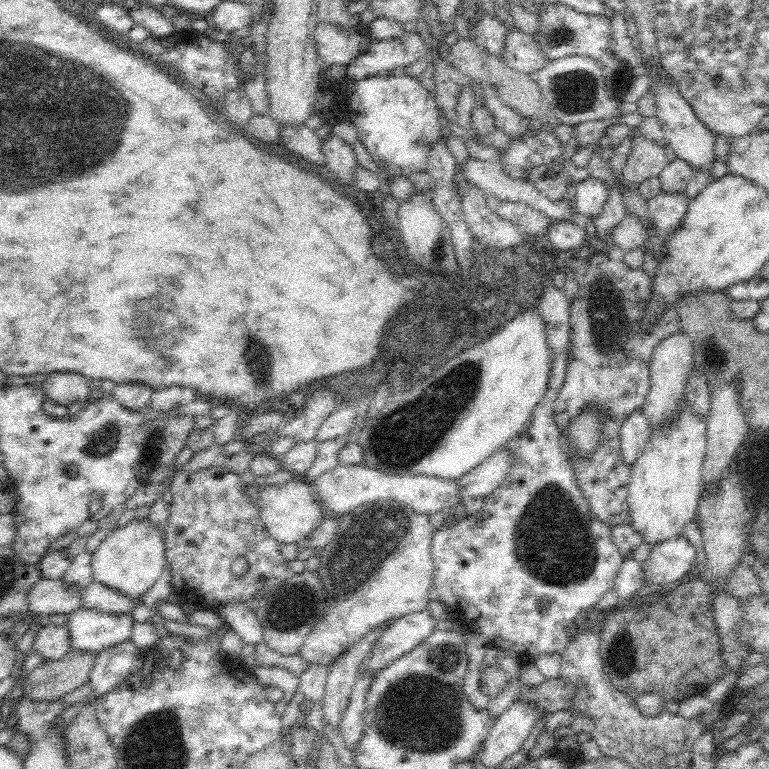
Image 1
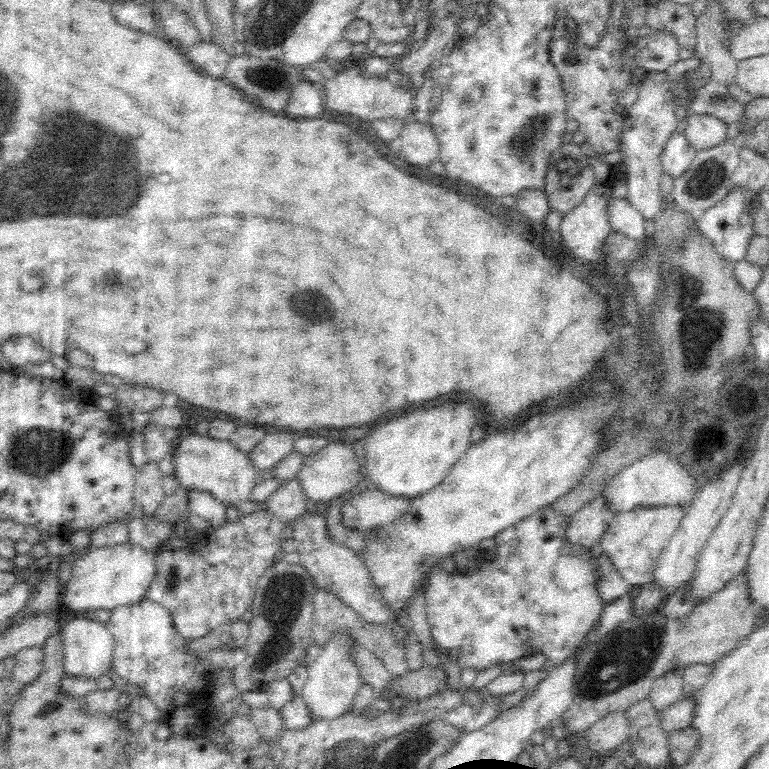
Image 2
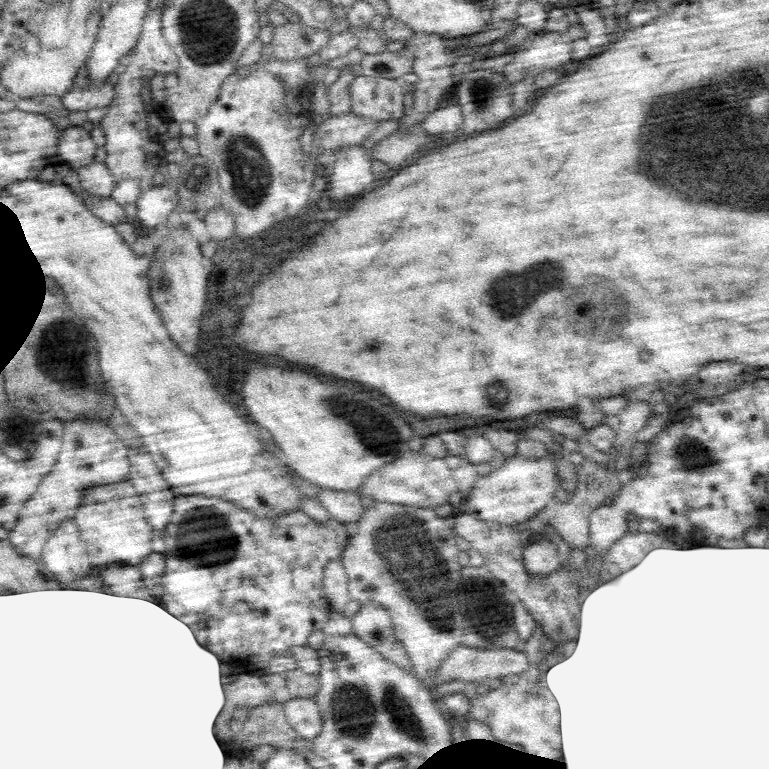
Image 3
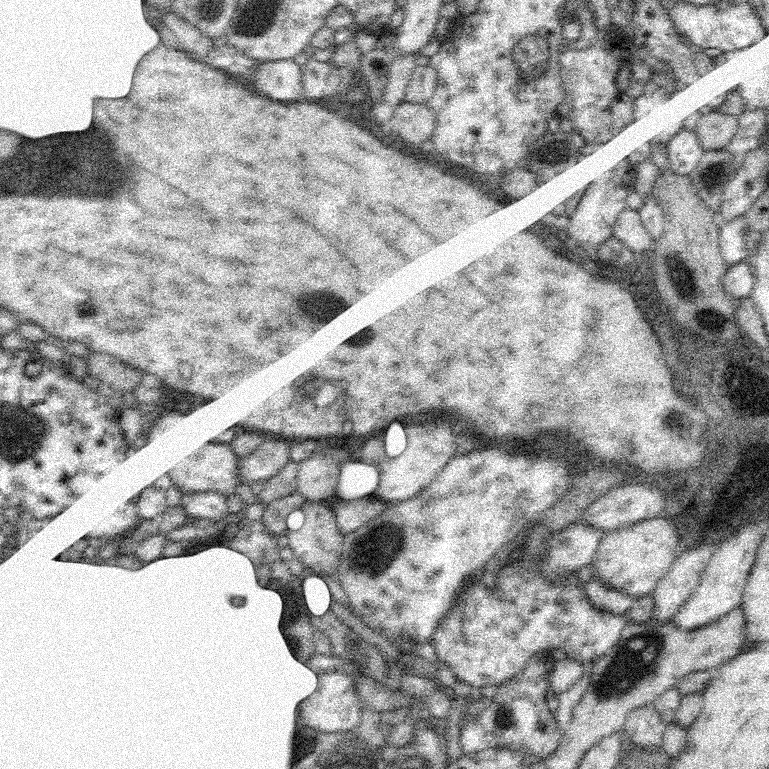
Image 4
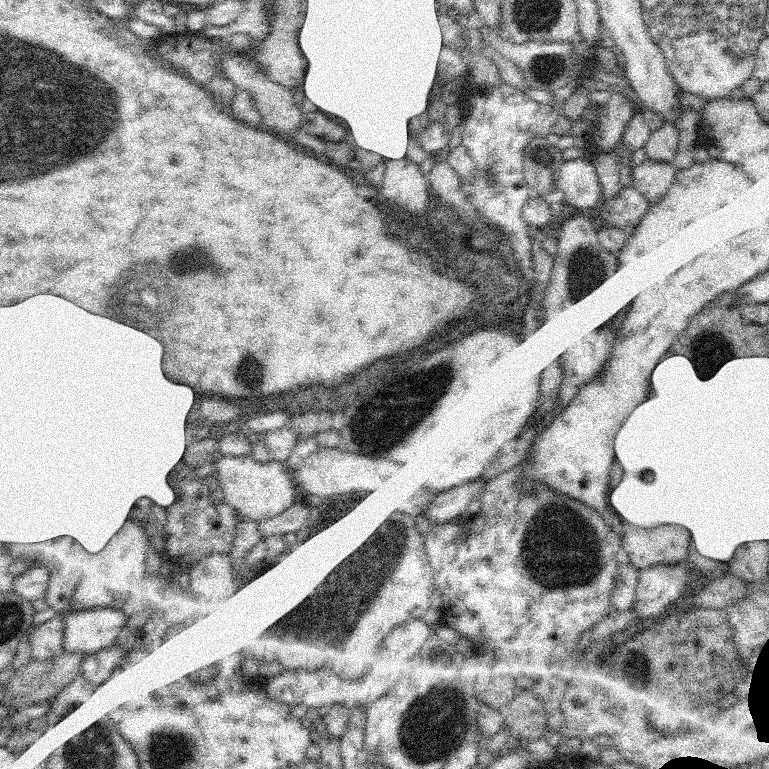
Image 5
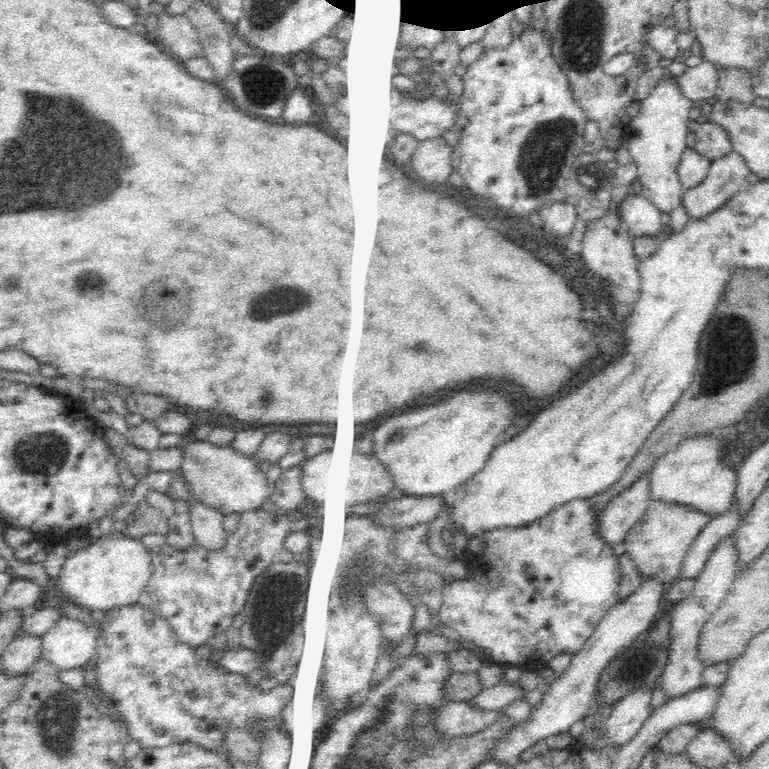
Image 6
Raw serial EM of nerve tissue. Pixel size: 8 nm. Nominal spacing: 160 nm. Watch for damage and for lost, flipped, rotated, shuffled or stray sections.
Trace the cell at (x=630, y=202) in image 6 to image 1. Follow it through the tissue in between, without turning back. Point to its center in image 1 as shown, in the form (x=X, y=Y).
(x=590, y=196)

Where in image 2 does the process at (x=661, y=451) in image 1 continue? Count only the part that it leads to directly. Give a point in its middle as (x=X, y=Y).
(x=634, y=541)

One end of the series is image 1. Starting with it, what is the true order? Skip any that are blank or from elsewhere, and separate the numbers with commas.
1, 5, 3, 6, 2, 4

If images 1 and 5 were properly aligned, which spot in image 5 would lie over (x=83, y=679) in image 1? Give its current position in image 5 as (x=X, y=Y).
(x=84, y=673)

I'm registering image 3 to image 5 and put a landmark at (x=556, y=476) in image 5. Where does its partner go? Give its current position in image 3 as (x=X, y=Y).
(x=213, y=468)

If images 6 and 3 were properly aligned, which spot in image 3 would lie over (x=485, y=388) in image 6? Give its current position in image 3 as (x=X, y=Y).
(x=295, y=387)

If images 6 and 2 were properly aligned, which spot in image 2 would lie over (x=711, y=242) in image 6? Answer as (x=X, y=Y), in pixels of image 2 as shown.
(x=686, y=239)

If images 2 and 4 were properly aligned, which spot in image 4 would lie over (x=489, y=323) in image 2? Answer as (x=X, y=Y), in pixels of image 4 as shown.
(x=496, y=333)

